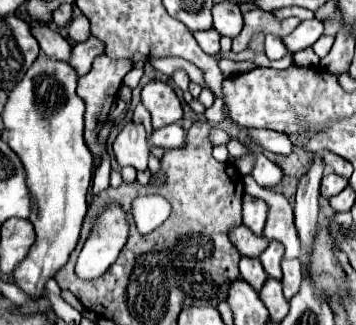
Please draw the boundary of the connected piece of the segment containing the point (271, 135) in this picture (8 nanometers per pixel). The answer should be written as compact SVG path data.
M245 129L245 133L249 137L253 137L261 147L279 153L279 155L291 155L293 147L289 137L283 137L283 133L275 133L275 131L263 131L263 129Z

